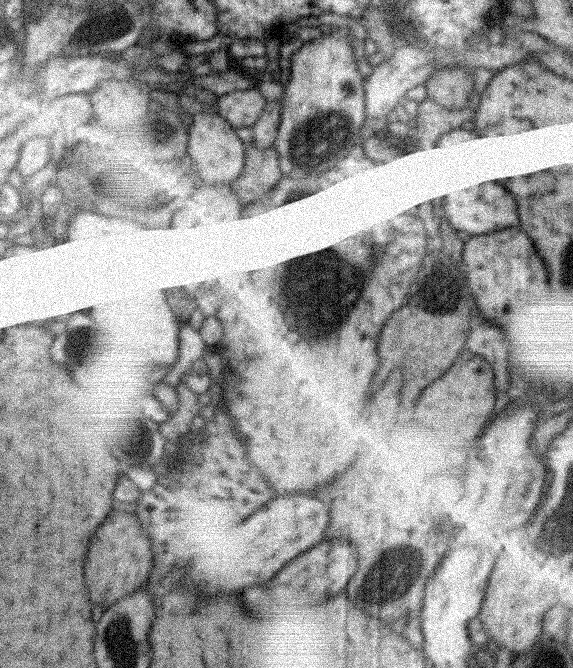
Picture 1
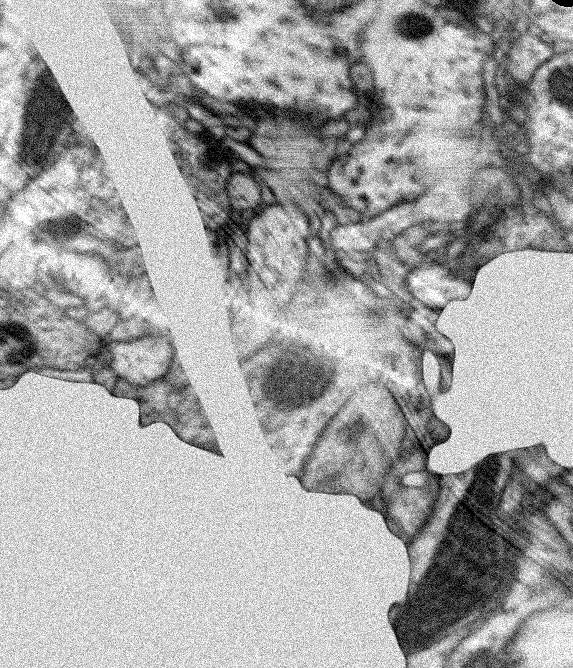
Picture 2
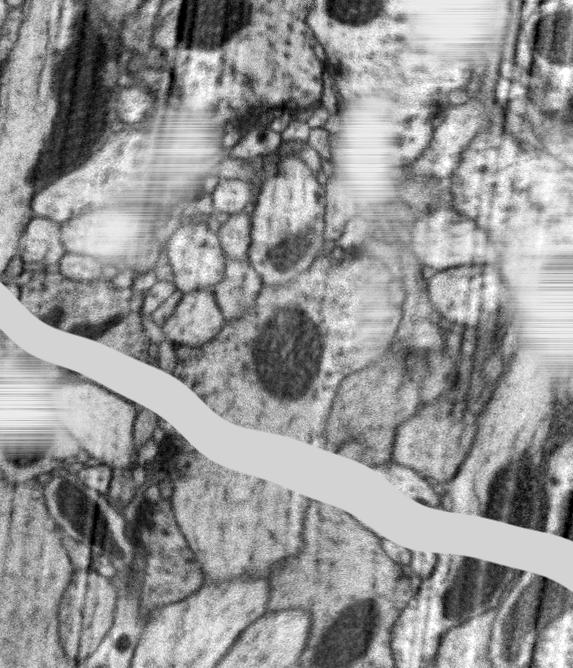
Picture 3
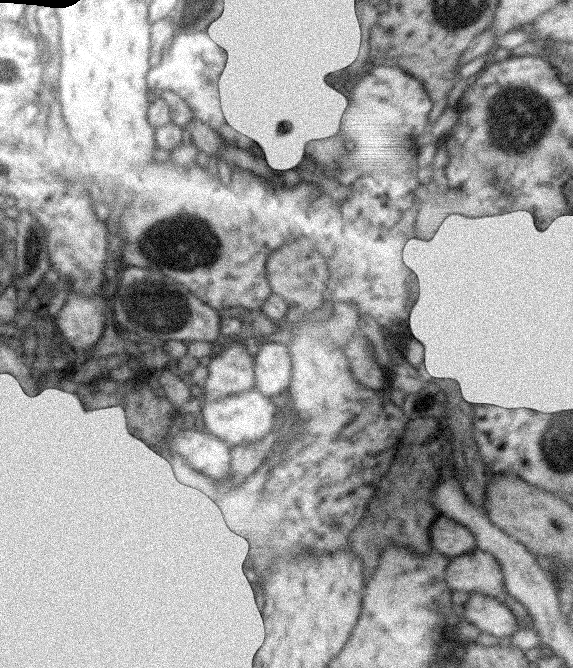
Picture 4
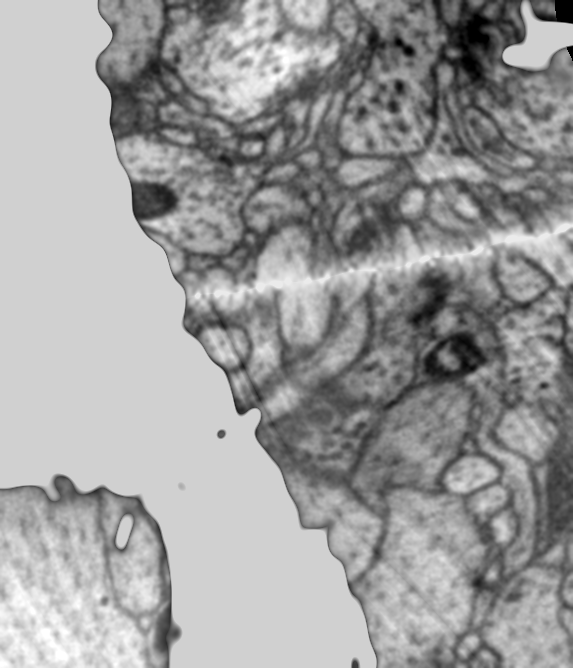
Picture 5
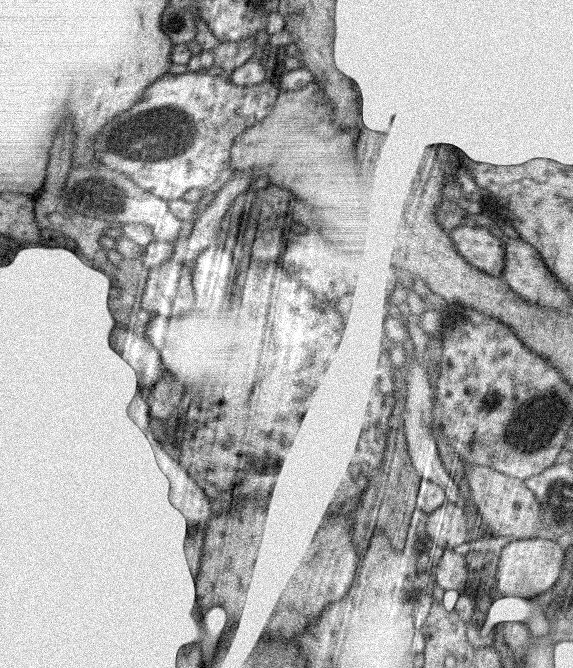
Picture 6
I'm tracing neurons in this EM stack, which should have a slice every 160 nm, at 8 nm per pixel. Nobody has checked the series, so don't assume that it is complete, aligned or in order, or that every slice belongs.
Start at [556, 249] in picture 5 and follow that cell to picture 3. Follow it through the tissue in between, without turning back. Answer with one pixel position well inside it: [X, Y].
[440, 238]

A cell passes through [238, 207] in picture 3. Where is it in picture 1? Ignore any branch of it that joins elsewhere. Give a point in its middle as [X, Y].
[241, 109]

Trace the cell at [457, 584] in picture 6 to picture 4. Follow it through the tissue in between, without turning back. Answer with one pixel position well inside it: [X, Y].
[490, 616]

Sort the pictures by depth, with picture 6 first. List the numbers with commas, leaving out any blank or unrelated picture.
6, 4, 5, 2, 3, 1

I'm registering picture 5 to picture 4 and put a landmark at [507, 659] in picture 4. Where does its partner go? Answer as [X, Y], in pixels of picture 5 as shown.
[533, 586]

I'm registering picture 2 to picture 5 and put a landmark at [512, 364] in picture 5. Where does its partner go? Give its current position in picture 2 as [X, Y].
[428, 424]

